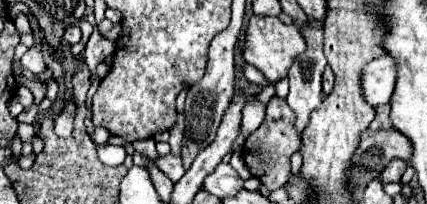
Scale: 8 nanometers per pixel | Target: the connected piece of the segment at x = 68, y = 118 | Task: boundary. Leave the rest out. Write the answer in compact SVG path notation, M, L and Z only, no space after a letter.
M68 104L68 106L54 118L54 132L56 132L56 136L68 138L68 136L72 134L74 112L76 112L76 104Z

